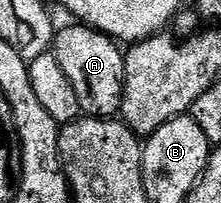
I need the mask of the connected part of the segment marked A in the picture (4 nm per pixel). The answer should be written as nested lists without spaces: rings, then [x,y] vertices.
[[[70,23],[67,29],[59,28],[54,35],[52,52],[56,63],[60,63],[64,75],[68,75],[68,80],[72,82],[72,87],[76,91],[76,99],[80,99],[80,107],[83,114],[88,117],[104,117],[114,119],[121,114],[122,96],[124,95],[124,83],[126,82],[126,54],[123,46],[106,33],[94,29],[91,25],[81,23]]]

